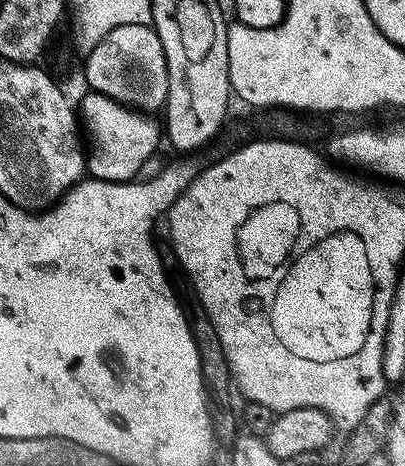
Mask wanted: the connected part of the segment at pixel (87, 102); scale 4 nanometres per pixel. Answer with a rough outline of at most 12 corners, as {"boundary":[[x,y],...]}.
{"boundary":[[79,103],[94,180],[131,183],[163,143],[156,118]]}

